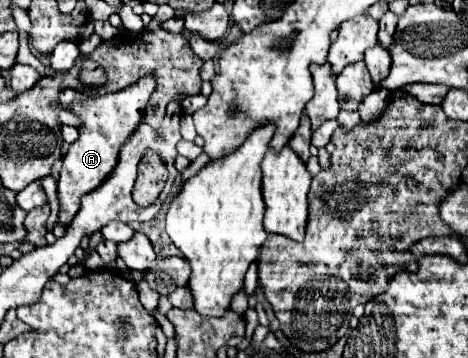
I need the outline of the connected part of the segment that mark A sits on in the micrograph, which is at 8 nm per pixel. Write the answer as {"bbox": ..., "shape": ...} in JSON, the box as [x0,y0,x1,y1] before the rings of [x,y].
{"bbox":[58,75,156,225],"shape":[[[146,75],[138,83],[120,89],[116,93],[106,93],[102,97],[96,95],[84,97],[84,91],[76,89],[64,89],[60,93],[62,109],[70,109],[82,121],[80,137],[70,145],[68,153],[64,155],[58,179],[60,221],[64,225],[68,225],[72,217],[78,213],[80,197],[98,187],[98,183],[114,169],[114,163],[118,161],[118,151],[122,143],[130,137],[130,131],[134,131],[134,127],[144,119],[144,109],[154,89],[156,89],[154,75]]]}

